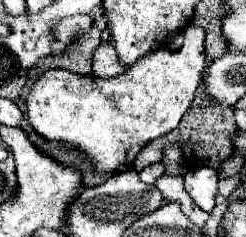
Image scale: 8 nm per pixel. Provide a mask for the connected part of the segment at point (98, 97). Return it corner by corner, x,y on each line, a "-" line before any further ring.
189,24
185,28
183,48
179,48
177,52
171,52
165,48
147,52
147,56
141,56
127,72
113,76
113,78
79,76
63,68
47,70
35,80
25,100
27,120
33,126
33,130
45,140
83,154
93,164
93,170
99,174
107,174
107,172
117,174
117,172
133,170
137,152
145,148
151,140
175,130
183,114
189,110
195,98
195,90
205,70
205,46
203,44
205,44
203,28

